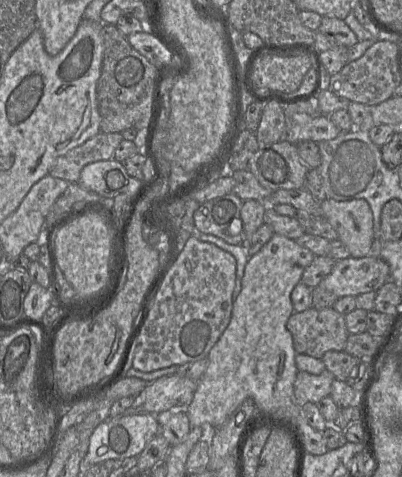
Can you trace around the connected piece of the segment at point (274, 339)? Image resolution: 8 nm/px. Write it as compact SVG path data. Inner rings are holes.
M275 233L260 251L248 259L241 281L241 291L233 301L231 320L210 350L206 371L198 381L194 396L186 408L191 427L202 427L208 436L222 426L246 399L252 399L257 412L247 421L276 425L290 432L305 454L324 455L329 450L322 432L308 425L295 398L294 382L298 373L296 351L293 337L287 329L287 321L294 313L292 290L301 281L305 268L314 258L314 253L300 246L296 240Z

